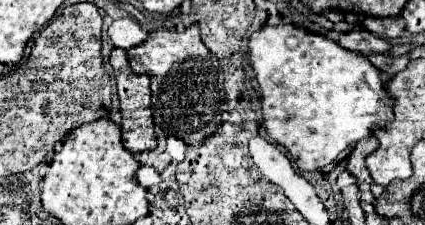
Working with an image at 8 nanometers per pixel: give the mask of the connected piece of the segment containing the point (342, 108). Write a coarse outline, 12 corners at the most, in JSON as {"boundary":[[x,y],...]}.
{"boundary":[[291,24],[249,40],[267,134],[321,170],[393,122],[381,70]]}

